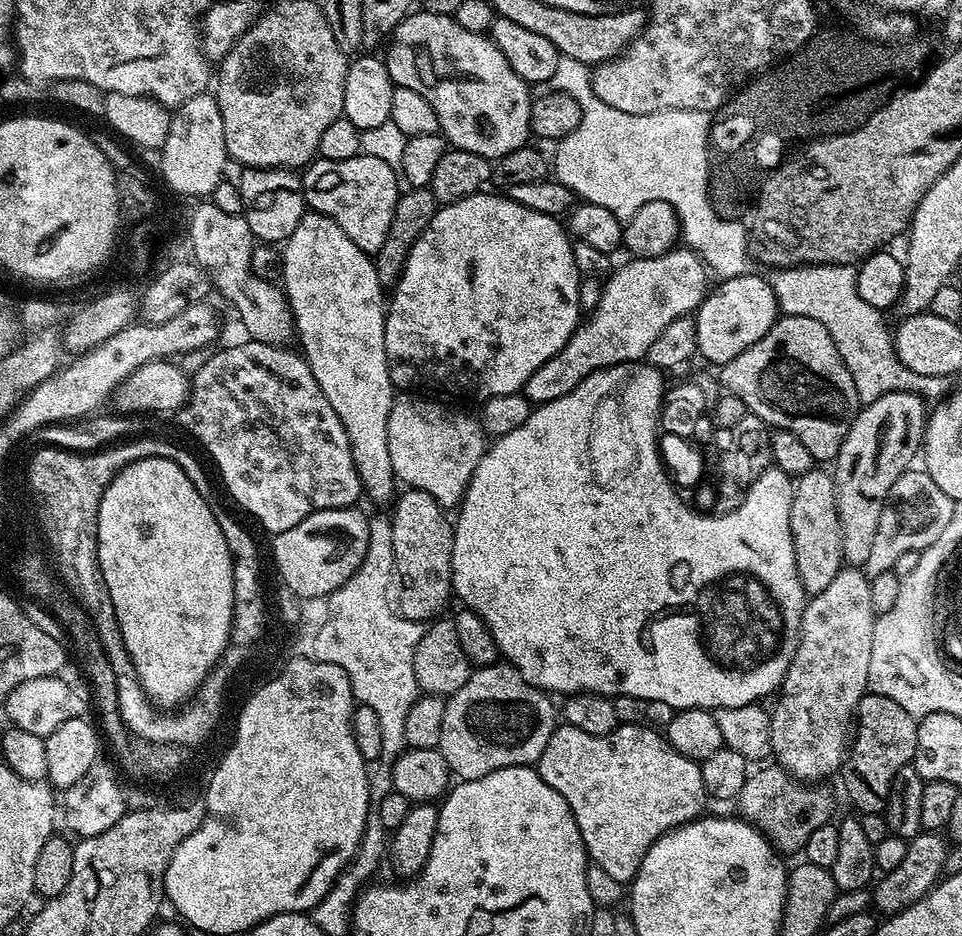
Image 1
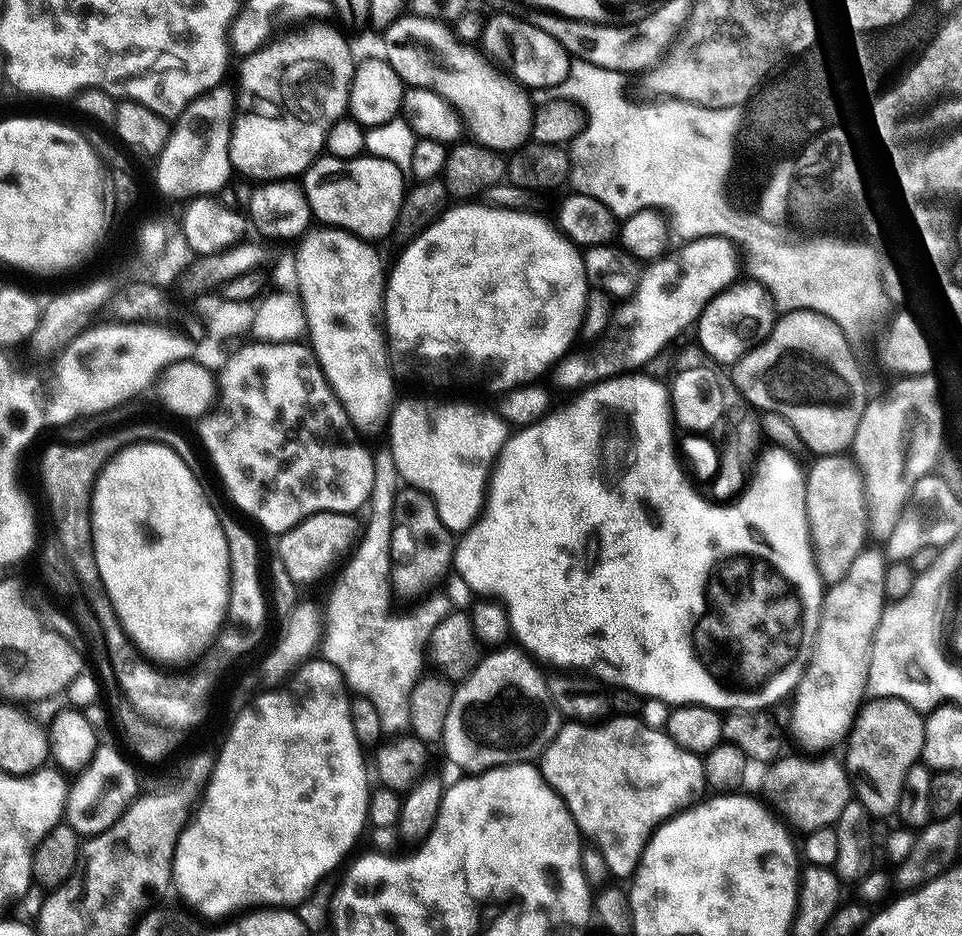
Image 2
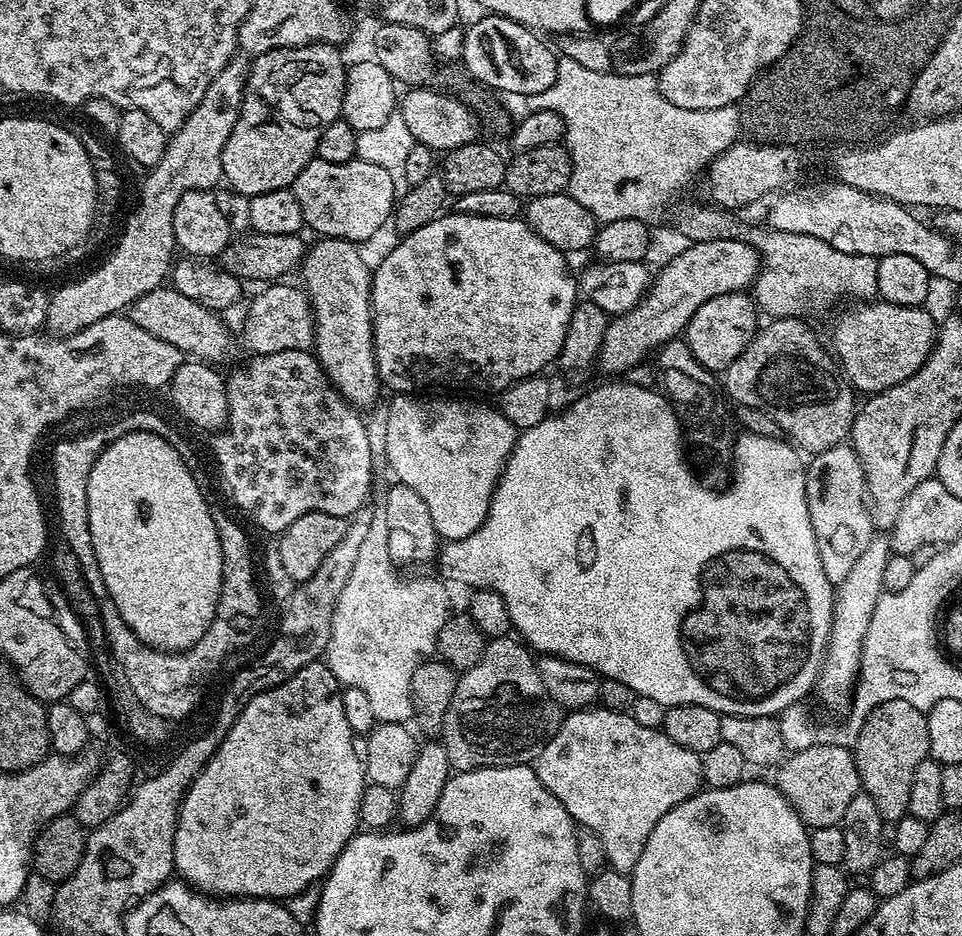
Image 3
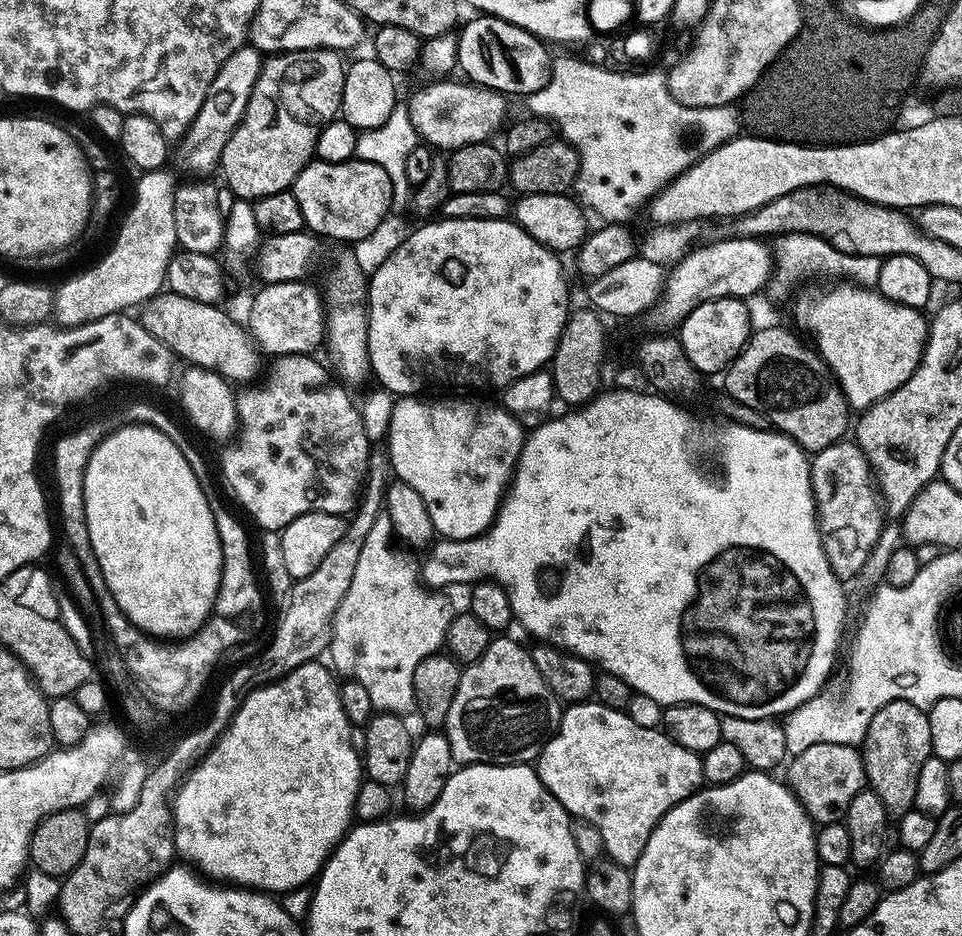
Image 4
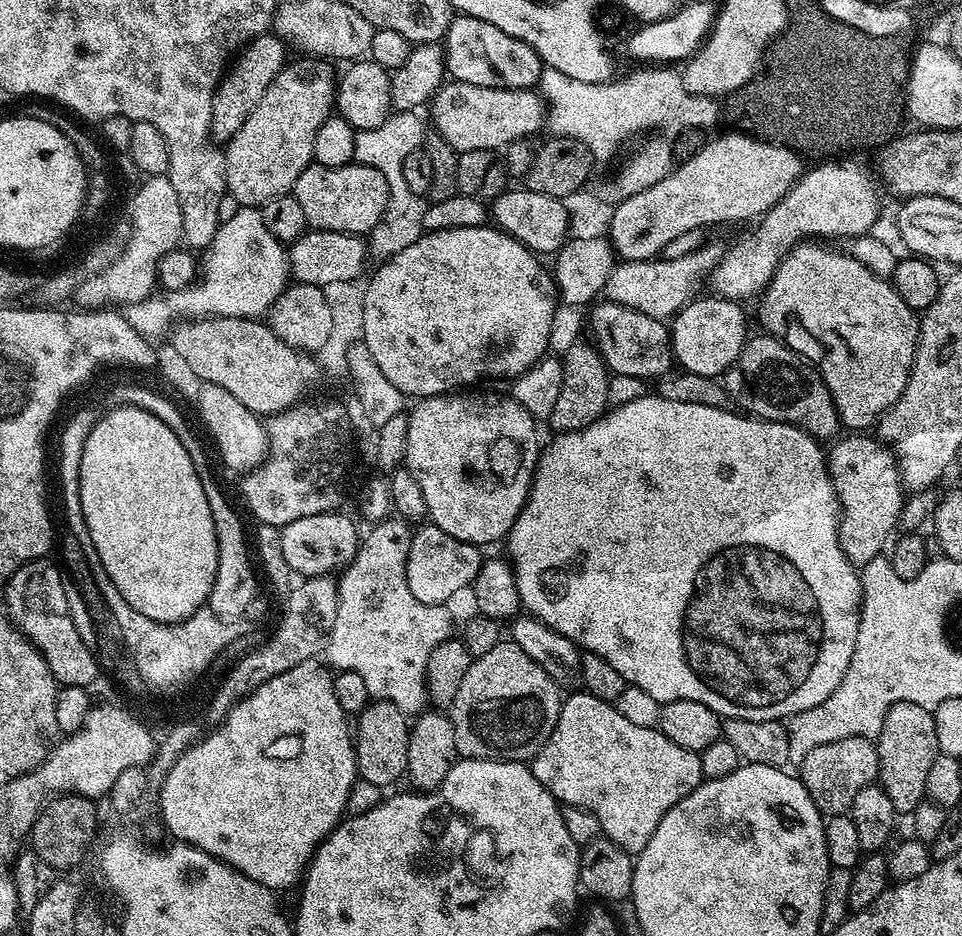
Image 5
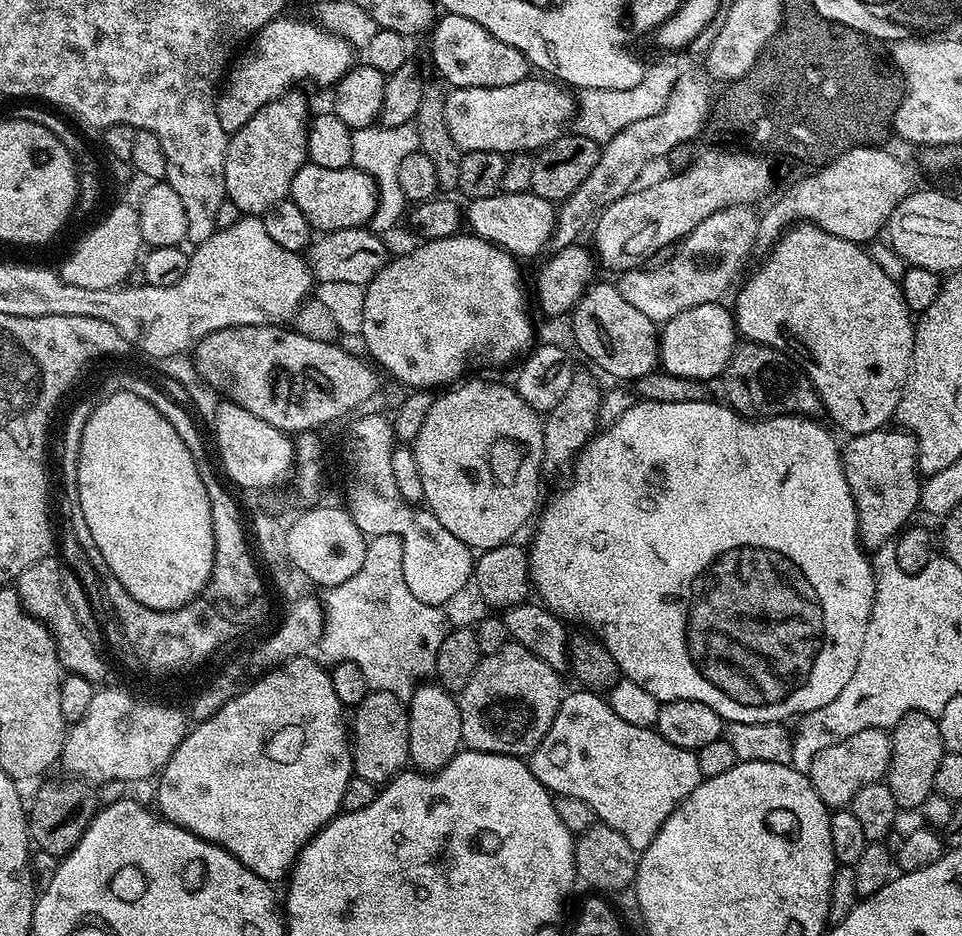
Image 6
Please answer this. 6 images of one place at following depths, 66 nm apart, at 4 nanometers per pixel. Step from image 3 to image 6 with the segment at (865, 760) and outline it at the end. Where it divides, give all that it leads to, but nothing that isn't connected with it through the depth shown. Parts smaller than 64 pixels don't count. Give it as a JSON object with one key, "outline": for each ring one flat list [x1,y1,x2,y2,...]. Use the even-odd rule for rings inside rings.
{"outline":[[907,712,890,732,892,738,892,757,888,767,886,783,890,794,894,794,897,809,923,809,926,798,934,792,934,774,945,754,942,730,939,719,927,716,925,712]]}

